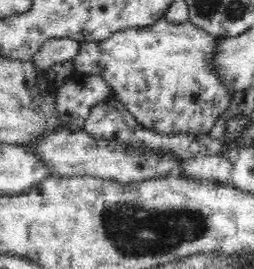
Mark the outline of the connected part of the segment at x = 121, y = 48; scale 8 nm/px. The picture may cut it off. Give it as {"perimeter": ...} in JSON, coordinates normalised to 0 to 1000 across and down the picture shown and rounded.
{"perimeter":[[[638,67],[567,108],[496,108],[409,149],[319,160],[311,197],[280,227],[303,275],[354,271],[409,294],[461,368],[583,483],[622,498],[811,498],[929,349],[878,316],[846,260],[839,216],[862,149],[744,78],[685,86]]]}

